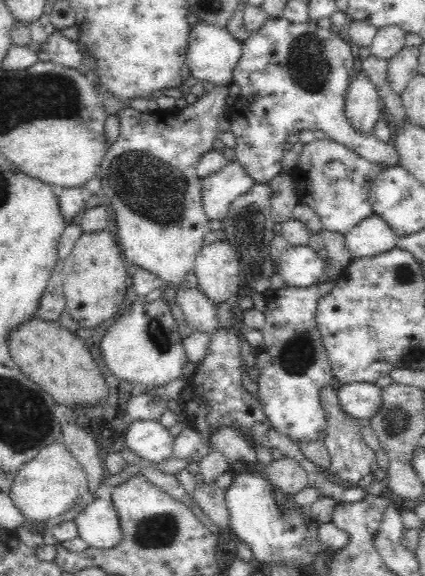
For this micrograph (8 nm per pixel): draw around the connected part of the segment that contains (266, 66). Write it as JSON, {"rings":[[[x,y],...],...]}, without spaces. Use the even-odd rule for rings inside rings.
{"rings":[[[284,16],[267,19],[242,43],[242,56],[233,70],[233,84],[241,88],[227,117],[231,132],[235,136],[235,158],[252,176],[256,183],[264,184],[280,174],[280,161],[285,150],[284,144],[289,132],[302,129],[324,130],[325,136],[356,151],[356,154],[374,164],[398,165],[398,155],[393,141],[380,141],[370,133],[362,133],[350,124],[344,112],[344,95],[351,76],[354,74],[354,57],[350,45],[330,28],[317,27],[313,21],[306,24],[292,24]]]}

